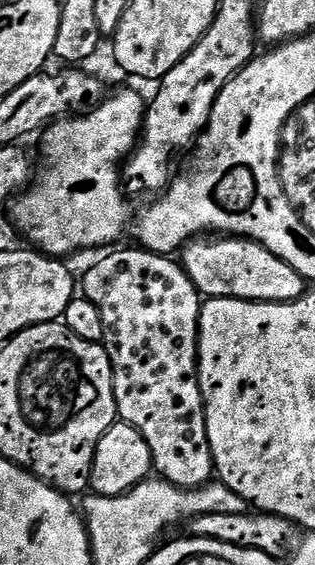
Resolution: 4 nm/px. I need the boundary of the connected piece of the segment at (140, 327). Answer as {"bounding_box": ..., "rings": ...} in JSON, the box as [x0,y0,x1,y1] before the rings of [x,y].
{"bounding_box":[81,248,215,490],"rings":[[[134,248],[135,250],[112,249],[105,256],[101,264],[96,264],[81,278],[82,297],[88,298],[101,312],[101,318],[105,320],[105,336],[103,342],[107,348],[107,354],[113,364],[113,384],[115,385],[115,399],[119,409],[119,418],[129,423],[141,436],[145,436],[145,442],[149,444],[151,452],[151,465],[154,473],[165,482],[171,482],[174,486],[183,486],[186,490],[194,490],[197,486],[205,486],[212,481],[215,474],[215,461],[209,448],[209,436],[205,428],[205,408],[203,397],[199,387],[199,311],[201,309],[201,295],[199,289],[193,284],[186,270],[174,257],[166,254],[155,254],[152,250]]]}

